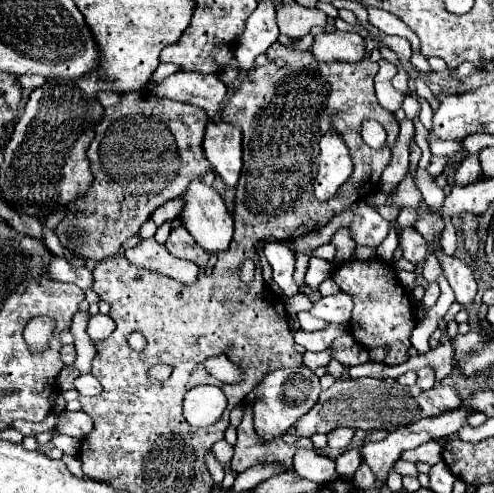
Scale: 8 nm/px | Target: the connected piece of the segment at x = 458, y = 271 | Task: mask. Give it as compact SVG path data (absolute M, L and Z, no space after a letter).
M434 243L434 255L440 261L444 275L450 283L450 287L456 293L456 301L462 303L464 307L472 303L474 295L476 295L476 277L474 277L474 269L468 267L464 261L456 259L456 257L448 257L444 255L442 247Z

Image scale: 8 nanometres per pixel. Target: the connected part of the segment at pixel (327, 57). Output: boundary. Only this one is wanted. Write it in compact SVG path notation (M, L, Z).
M320 33L314 37L314 43L310 47L310 53L316 57L316 61L332 63L332 61L346 61L356 63L364 57L366 47L364 39L358 33Z

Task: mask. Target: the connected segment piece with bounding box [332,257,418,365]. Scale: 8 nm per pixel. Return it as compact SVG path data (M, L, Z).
M374 257L372 261L346 261L334 271L332 279L342 291L350 293L354 299L352 321L348 323L354 339L366 349L390 345L388 357L384 361L388 365L408 361L406 351L410 349L410 333L418 321L414 319L412 301L400 287L394 267L390 263L380 261L378 257Z

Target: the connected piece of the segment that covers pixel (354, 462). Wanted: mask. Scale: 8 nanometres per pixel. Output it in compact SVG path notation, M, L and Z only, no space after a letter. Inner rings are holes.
M348 449L336 459L336 469L340 475L352 475L360 463L362 463L362 457L358 449Z

